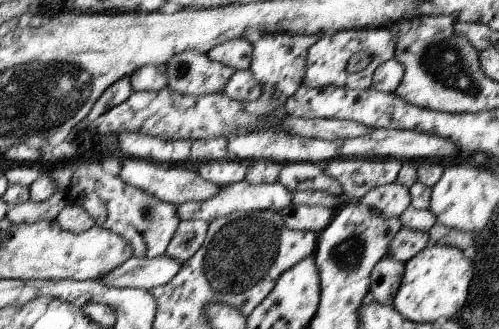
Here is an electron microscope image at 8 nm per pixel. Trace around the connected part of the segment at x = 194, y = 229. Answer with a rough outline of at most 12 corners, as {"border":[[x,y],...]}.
{"border":[[180,221],[162,255],[185,263],[208,223]]}

